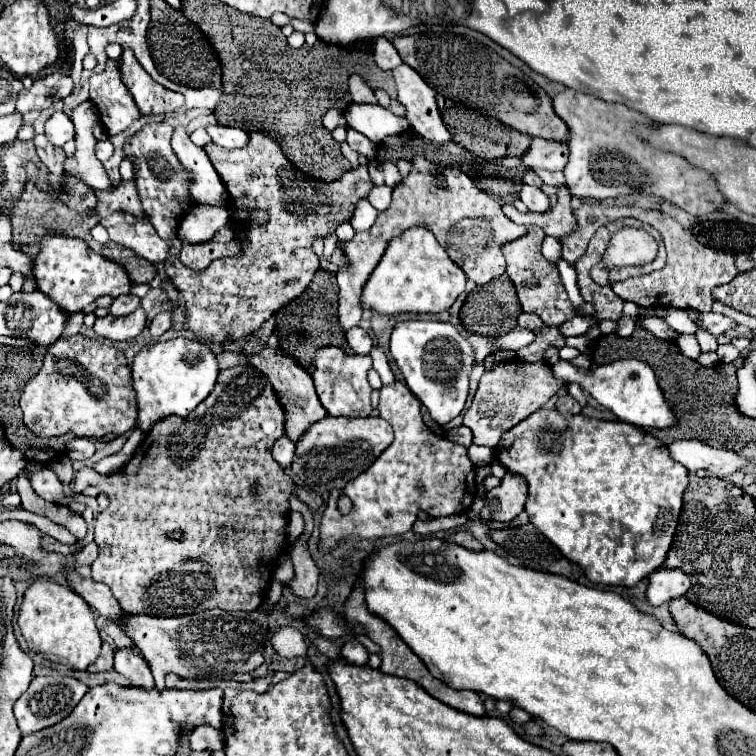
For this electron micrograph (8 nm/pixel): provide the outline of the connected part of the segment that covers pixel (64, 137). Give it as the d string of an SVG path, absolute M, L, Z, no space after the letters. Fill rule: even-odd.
M54 113L46 121L46 137L54 147L64 147L64 143L74 137L74 125L70 117L64 117L64 113Z

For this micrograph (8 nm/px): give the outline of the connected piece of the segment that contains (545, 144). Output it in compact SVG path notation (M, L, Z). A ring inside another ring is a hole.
M536 137L528 155L522 161L532 169L548 169L548 171L564 171L568 163L568 143L566 141L550 141Z

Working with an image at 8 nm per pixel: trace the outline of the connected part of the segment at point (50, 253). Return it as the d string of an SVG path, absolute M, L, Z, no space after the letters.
M50 233L40 239L34 277L36 277L38 289L68 313L80 313L88 303L96 301L96 297L102 297L102 295L118 297L122 293L128 293L132 287L126 271L120 265L92 251L88 243L84 243L82 239L60 235L60 233Z

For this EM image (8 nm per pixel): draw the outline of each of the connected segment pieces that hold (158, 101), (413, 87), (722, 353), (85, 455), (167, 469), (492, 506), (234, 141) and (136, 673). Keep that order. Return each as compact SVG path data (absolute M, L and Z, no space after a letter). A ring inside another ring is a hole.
M124 47L122 51L118 67L120 67L122 83L132 93L142 115L172 113L182 107L184 97L172 91L164 91L164 87L156 87L156 83L148 79L148 73L140 67L140 63L136 63L136 57L128 47Z
M406 63L398 65L394 71L396 87L398 87L398 101L406 107L408 123L432 145L444 145L452 141L446 125L442 123L438 105L436 105L436 91L426 85L426 81Z
M732 343L718 345L716 353L718 353L718 359L720 359L722 363L732 363L732 361L736 361L736 359L738 359L738 355L740 355L740 351L738 351Z
M72 439L66 445L66 451L68 451L68 457L72 461L90 459L94 455L94 441L88 441L88 439Z
M236 365L236 367L220 371L212 393L188 417L168 417L168 419L158 421L152 427L152 431L144 437L140 447L136 449L136 453L134 453L136 457L124 469L120 469L118 473L108 475L108 477L102 477L90 467L79 470L75 474L74 488L73 482L71 485L71 495L82 493L86 496L89 494L97 496L104 493L110 499L110 507L104 509L94 521L94 541L98 545L98 557L92 563L92 579L108 585L112 595L116 597L116 601L120 603L120 607L124 611L148 611L152 615L190 615L190 613L214 609L214 607L220 607L224 611L258 609L268 593L272 571L276 569L280 555L284 555L284 551L286 551L286 521L288 521L288 513L290 513L290 507L288 507L290 495L296 493L310 509L318 509L320 505L324 505L324 499L318 493L298 489L294 485L294 481L290 479L290 475L272 459L270 449L272 449L272 443L280 435L284 435L284 411L268 383L268 377L262 375L252 365ZM172 531L182 531L184 539L182 541L168 539L168 533L172 533Z
M506 473L502 485L488 491L484 507L478 513L480 523L488 521L512 521L518 513L524 511L528 487L520 475Z
M210 125L208 135L212 137L212 141L220 147L226 149L242 149L248 145L248 133L236 127L224 127L224 125Z
M116 649L114 651L114 669L130 679L132 685L154 687L152 673L148 671L148 663L140 659L132 649Z

